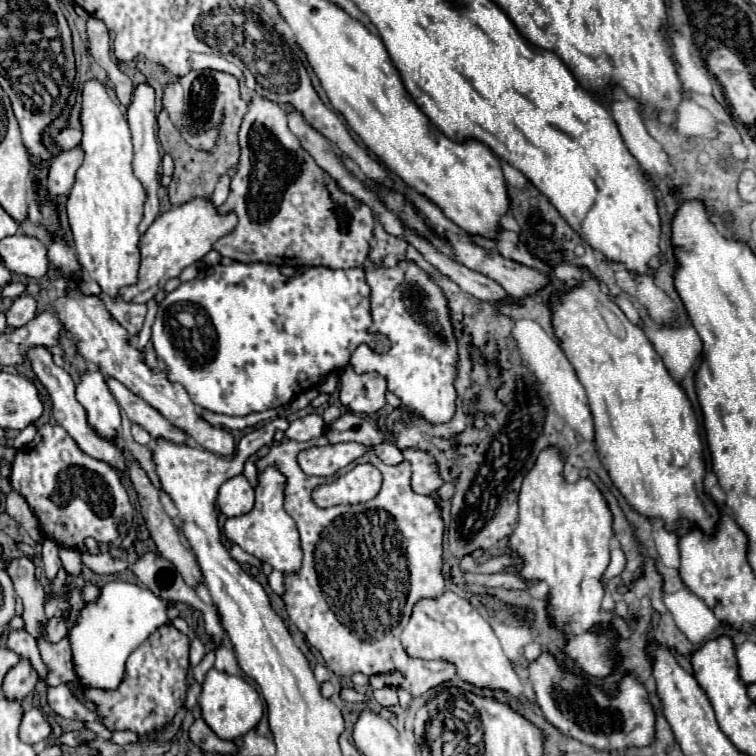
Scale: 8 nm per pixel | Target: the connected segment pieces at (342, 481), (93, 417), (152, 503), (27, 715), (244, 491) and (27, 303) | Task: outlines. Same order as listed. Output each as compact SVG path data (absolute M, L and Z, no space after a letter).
M355 465L349 473L341 475L329 485L321 485L313 493L313 501L319 507L333 505L357 505L373 499L381 489L381 473L375 465Z
M101 371L85 373L77 385L77 401L87 411L89 427L107 441L113 441L121 431L121 409L105 379L107 375Z
M129 461L127 469L129 469L129 475L131 475L131 483L133 483L133 489L135 489L135 493L137 493L137 499L139 499L139 511L141 511L141 515L143 515L145 527L147 527L149 533L151 533L151 539L153 539L155 545L157 545L157 551L159 551L167 561L171 561L171 563L177 567L177 571L181 573L181 577L185 579L185 583L195 589L195 587L203 581L203 579L201 579L199 565L197 565L195 557L193 557L193 555L187 551L187 547L183 545L181 535L177 533L173 521L171 521L169 515L163 511L163 507L161 507L161 503L159 503L159 491L153 487L153 483L151 483L149 477L147 477L147 473L141 469L141 465L137 465L137 461Z
M33 707L23 713L21 725L19 725L19 737L23 743L33 745L33 743L45 741L49 735L51 735L51 727L39 709Z
M235 475L219 487L217 505L227 517L237 517L253 509L253 487L245 475Z
M21 295L7 309L7 325L21 327L27 325L37 315L37 301L31 295Z

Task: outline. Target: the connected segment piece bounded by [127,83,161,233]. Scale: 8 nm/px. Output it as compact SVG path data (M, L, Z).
M139 83L133 89L133 99L131 105L127 109L127 121L131 127L131 135L133 135L133 145L135 145L135 159L133 159L133 169L137 179L141 181L141 185L145 187L147 193L147 201L145 201L145 217L139 225L139 233L145 233L151 223L155 221L155 217L159 215L159 199L157 199L157 189L159 189L159 163L161 163L161 155L159 155L159 147L157 147L157 137L155 137L155 89L149 83Z

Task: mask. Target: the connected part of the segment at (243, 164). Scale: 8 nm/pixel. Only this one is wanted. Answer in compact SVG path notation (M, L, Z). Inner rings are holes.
M253 95L247 103L247 113L239 129L239 147L241 157L231 179L231 191L227 201L221 205L221 211L235 211L239 225L229 235L221 237L213 249L221 255L239 261L239 263L273 263L289 267L313 267L323 265L331 269L351 269L361 267L371 249L373 237L373 209L363 201L357 201L353 195L345 193L337 181L329 177L309 153L301 147L297 137L287 127L287 115L281 105L269 101L261 95Z

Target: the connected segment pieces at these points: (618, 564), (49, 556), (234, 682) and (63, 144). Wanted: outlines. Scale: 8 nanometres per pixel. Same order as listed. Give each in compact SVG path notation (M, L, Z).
M613 537L613 541L611 541L611 563L609 563L609 567L603 575L603 581L609 581L609 579L617 577L623 571L623 567L625 567L625 555L619 547L619 541Z
M47 537L41 547L43 547L41 555L43 555L43 565L45 565L45 575L52 580L59 571L59 567L61 567L61 559L59 559L59 553L57 553L59 545L53 539Z
M209 669L205 673L205 681L201 685L201 695L199 695L199 707L201 707L201 715L205 723L221 739L235 739L235 737L245 735L263 717L263 705L257 691L243 677L227 675L217 669Z
M75 127L75 129L63 129L57 137L55 137L55 143L61 147L61 149L71 149L75 145L81 143L81 127Z

